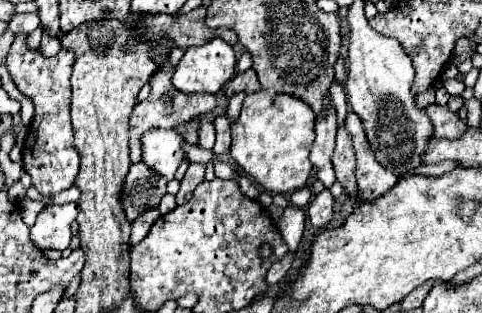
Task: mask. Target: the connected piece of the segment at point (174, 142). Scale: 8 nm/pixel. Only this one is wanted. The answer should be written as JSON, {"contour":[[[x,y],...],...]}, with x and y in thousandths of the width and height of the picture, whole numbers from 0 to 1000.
{"contour":[[[311,415],[295,435],[295,518],[328,543],[344,575],[357,575],[382,518],[382,441],[369,415]]]}

